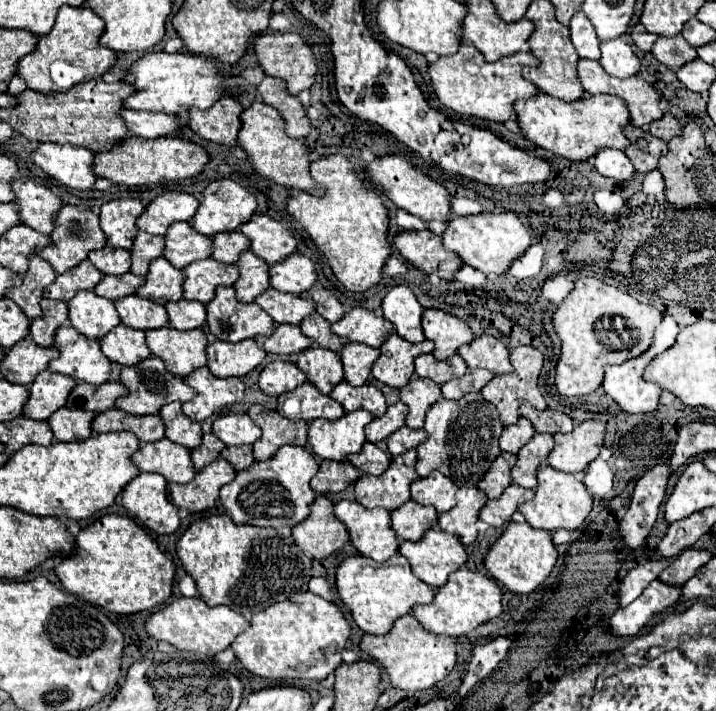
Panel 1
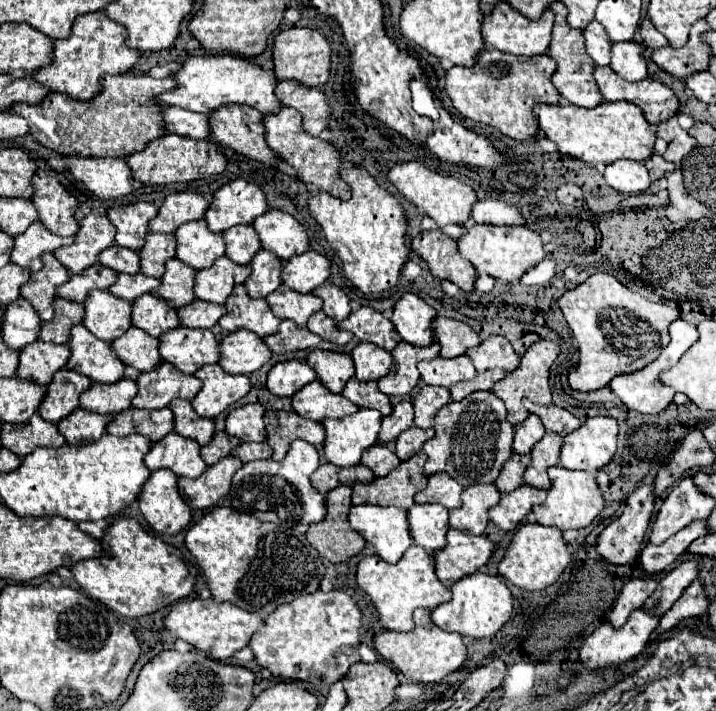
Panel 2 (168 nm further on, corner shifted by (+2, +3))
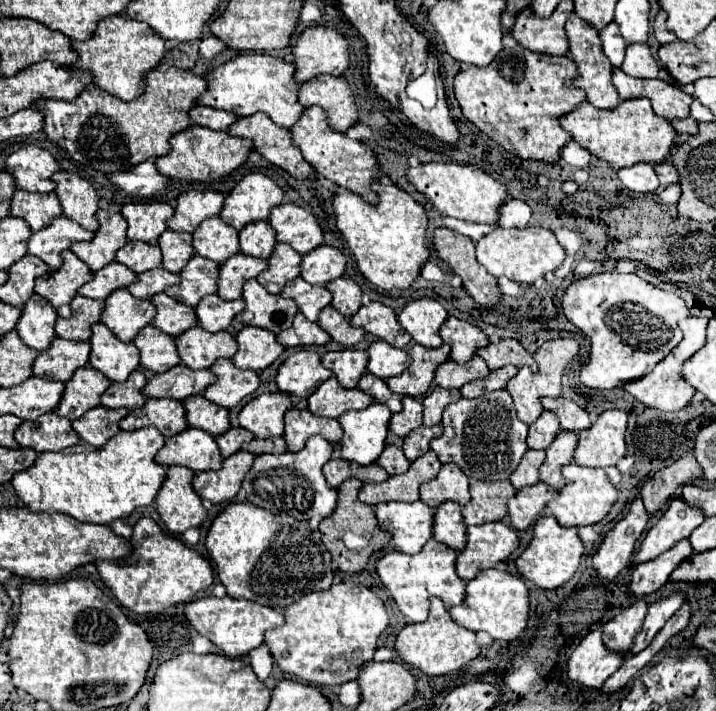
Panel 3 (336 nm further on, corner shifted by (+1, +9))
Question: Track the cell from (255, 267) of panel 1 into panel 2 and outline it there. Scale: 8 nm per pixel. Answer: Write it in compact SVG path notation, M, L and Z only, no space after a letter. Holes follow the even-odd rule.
M259 250L251 260L251 276L243 282L251 298L265 298L269 292L281 286L283 262L267 250Z

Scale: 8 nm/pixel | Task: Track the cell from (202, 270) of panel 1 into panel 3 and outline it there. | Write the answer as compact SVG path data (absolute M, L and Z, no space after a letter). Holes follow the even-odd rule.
M234 254L220 266L218 296L224 300L238 300L242 296L242 286L246 280L256 278L268 266L268 260L258 260L246 254Z

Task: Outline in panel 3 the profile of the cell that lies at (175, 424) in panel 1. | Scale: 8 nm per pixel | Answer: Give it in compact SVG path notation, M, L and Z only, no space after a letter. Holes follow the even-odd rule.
M190 396L184 400L186 420L192 428L202 428L212 436L220 436L230 428L230 412L204 396Z

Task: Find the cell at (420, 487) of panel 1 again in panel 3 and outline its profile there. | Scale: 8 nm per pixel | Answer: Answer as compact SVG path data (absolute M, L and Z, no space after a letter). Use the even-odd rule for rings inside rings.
M444 464L434 480L420 486L420 500L432 508L448 500L464 506L470 500L466 474L454 464Z

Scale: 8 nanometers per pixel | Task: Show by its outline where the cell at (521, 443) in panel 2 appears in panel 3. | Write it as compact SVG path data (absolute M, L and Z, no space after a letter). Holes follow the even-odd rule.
M544 412L532 426L530 426L530 434L528 434L528 448L534 450L546 450L546 446L550 446L550 442L554 442L556 434L558 434L560 422L558 416L554 412Z

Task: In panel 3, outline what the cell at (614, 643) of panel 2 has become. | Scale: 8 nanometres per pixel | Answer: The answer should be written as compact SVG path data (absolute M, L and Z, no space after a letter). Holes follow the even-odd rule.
M592 630L572 652L568 660L568 678L584 688L598 690L610 674L614 674L622 660L622 654L610 652L602 642L602 630Z

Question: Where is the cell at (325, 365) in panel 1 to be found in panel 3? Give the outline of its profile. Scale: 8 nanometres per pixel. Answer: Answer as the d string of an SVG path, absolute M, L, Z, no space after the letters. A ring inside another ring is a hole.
M342 350L342 352L326 352L322 356L322 364L334 372L338 382L344 388L356 388L358 378L366 374L368 354L366 350Z

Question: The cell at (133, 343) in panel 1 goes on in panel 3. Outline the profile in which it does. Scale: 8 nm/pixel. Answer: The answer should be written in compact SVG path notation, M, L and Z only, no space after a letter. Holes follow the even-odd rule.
M154 326L142 328L134 344L140 350L140 366L152 372L166 372L180 364L174 338L164 334L162 330L156 330Z

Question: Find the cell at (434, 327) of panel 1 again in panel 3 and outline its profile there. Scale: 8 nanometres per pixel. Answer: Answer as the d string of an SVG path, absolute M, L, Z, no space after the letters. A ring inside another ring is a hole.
M450 316L442 324L440 336L442 336L444 344L452 346L452 360L458 364L468 362L476 354L478 348L484 348L490 344L488 336L478 326L472 326L454 316Z

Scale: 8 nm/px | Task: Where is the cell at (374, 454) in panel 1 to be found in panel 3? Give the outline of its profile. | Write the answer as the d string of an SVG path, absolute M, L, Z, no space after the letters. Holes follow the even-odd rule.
M386 446L386 450L382 452L382 456L378 458L378 464L390 474L404 474L410 468L410 462L406 460L404 452L396 446Z

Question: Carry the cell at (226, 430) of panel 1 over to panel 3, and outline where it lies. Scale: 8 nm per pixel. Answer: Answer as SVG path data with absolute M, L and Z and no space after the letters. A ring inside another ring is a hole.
M268 392L250 400L238 414L238 420L256 438L274 438L284 434L284 414L290 408L292 400L288 392Z

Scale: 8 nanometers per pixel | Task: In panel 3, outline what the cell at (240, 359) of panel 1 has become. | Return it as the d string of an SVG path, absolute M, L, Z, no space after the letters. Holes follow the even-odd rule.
M246 326L236 336L238 340L238 352L232 358L238 368L250 368L250 370L264 370L270 364L278 360L278 356L286 350L282 344L278 344L276 334L258 328L258 326Z

